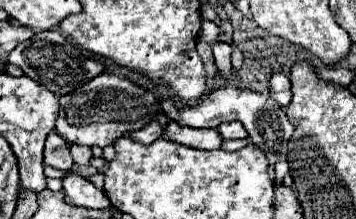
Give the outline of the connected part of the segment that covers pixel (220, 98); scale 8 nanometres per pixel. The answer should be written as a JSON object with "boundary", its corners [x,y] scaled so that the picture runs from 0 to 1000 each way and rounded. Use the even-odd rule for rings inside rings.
{"boundary":[[[666,393],[610,402],[593,429],[570,438],[537,493],[520,493],[520,475],[492,475],[492,457],[480,457],[480,447],[458,447],[458,511],[475,539],[503,548],[508,575],[531,575],[531,584],[610,584],[621,557],[671,548],[688,575],[688,594],[699,603],[705,648],[750,703],[756,749],[772,749],[784,721],[806,712],[806,658],[823,612],[823,566],[801,530],[795,493],[761,438],[728,429],[728,420],[711,420],[694,402],[666,402]]]}

